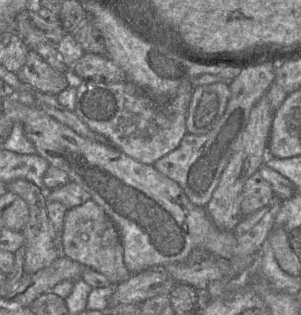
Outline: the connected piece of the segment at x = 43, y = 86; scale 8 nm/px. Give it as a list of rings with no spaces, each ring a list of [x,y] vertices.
[[[34,50],[26,56],[25,64],[16,73],[17,78],[37,91],[57,96],[69,87],[68,73],[53,69]]]

